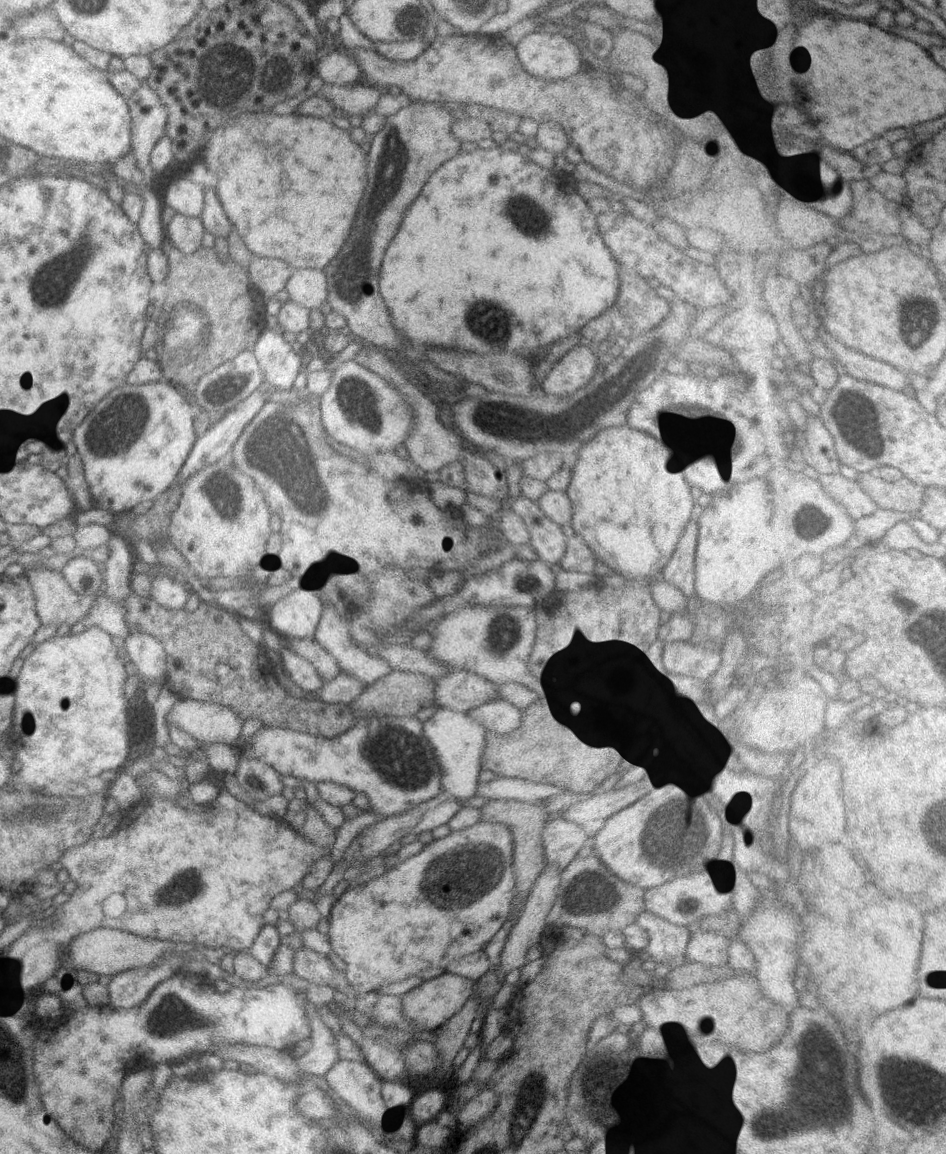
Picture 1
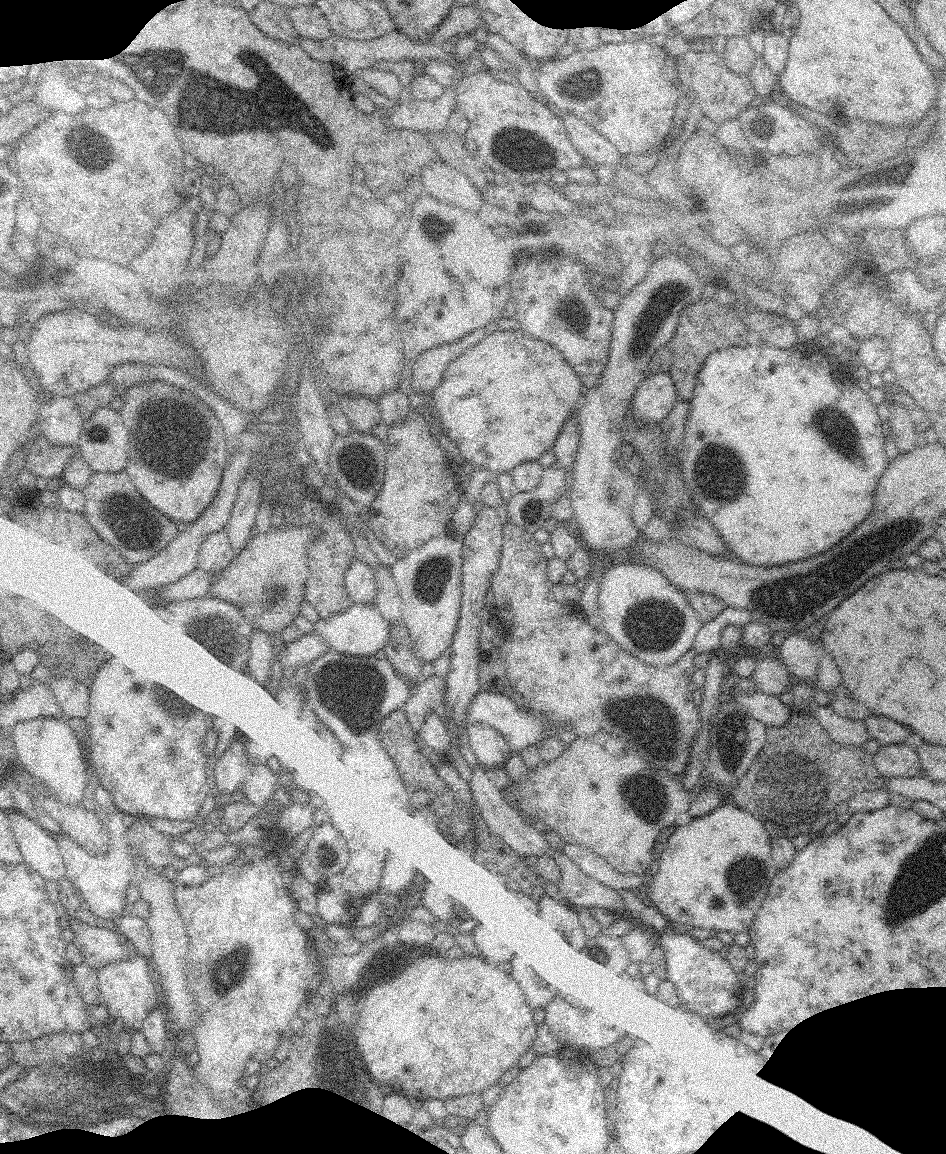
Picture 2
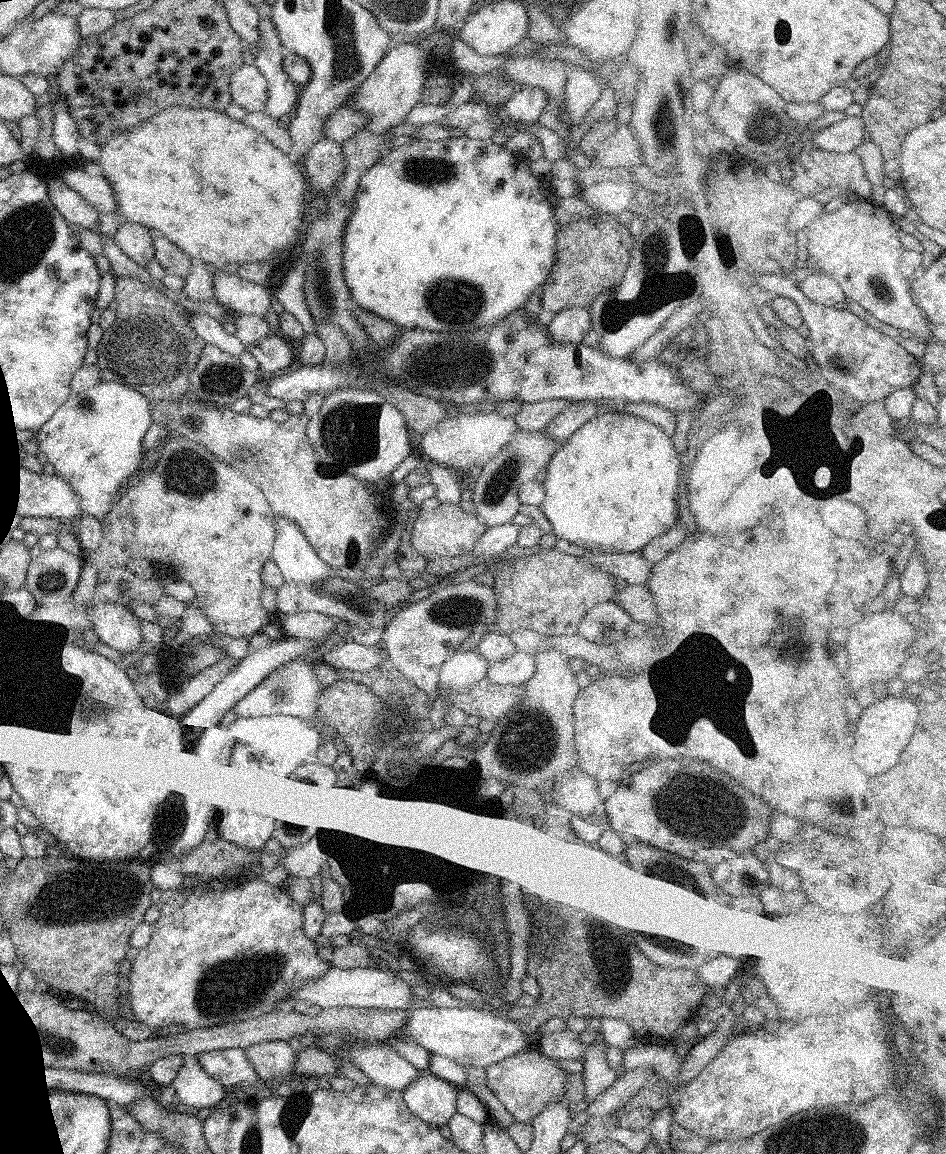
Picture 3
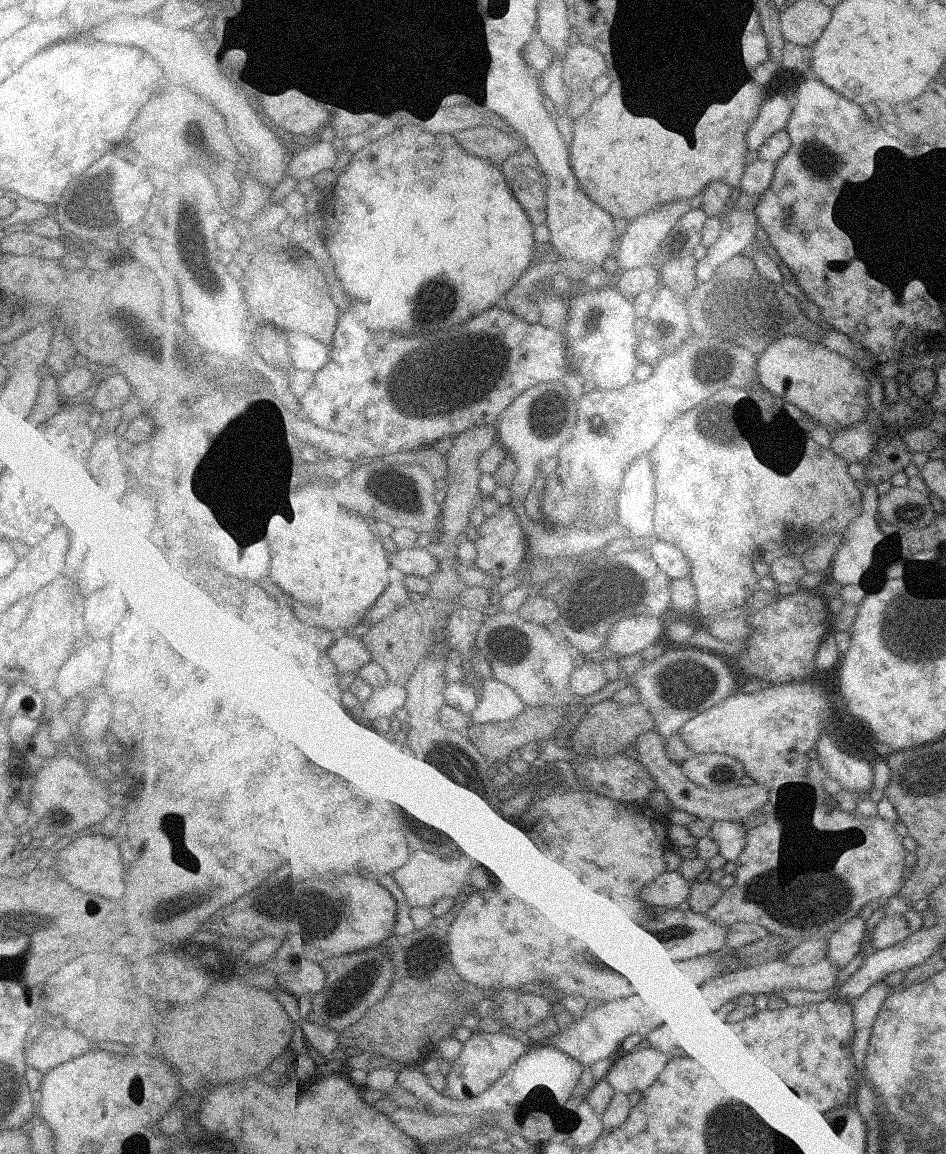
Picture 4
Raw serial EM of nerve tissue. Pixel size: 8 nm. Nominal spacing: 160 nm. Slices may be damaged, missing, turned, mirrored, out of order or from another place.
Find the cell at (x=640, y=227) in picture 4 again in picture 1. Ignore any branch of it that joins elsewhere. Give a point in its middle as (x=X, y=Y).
(x=308, y=288)

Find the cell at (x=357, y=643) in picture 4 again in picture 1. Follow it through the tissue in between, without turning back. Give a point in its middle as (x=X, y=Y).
(x=681, y=657)

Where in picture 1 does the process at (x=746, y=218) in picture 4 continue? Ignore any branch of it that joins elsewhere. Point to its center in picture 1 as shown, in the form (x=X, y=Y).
(x=280, y=367)

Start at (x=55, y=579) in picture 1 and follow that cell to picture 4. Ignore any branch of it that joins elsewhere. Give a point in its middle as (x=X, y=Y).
(x=938, y=478)

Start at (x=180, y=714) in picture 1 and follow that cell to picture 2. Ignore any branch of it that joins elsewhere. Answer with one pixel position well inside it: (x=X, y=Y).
(x=402, y=863)

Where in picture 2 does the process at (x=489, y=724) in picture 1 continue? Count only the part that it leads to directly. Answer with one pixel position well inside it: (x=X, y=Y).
(x=358, y=583)

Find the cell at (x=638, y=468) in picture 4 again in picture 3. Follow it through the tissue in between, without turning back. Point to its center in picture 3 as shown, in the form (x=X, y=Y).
(x=294, y=555)

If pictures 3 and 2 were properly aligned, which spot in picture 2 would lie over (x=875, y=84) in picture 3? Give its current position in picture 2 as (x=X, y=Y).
(x=772, y=4)

